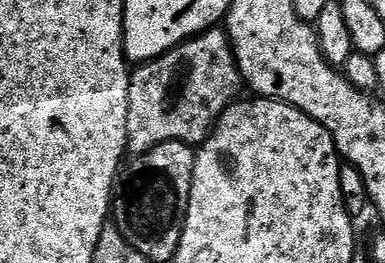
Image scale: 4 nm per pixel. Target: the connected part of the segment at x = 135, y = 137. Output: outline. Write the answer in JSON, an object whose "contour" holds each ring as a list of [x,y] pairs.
{"contour":[[[220,29],[204,31],[151,63],[137,66],[128,81],[127,154],[145,155],[163,143],[203,143],[216,120],[237,98],[236,83],[232,47]]]}

